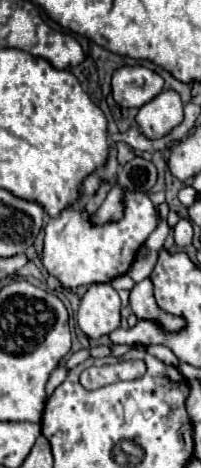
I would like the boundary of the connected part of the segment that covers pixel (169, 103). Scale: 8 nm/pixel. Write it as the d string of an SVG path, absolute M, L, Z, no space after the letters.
M163 89L153 101L143 105L137 113L139 129L149 139L167 135L181 121L183 121L183 101L175 89Z

